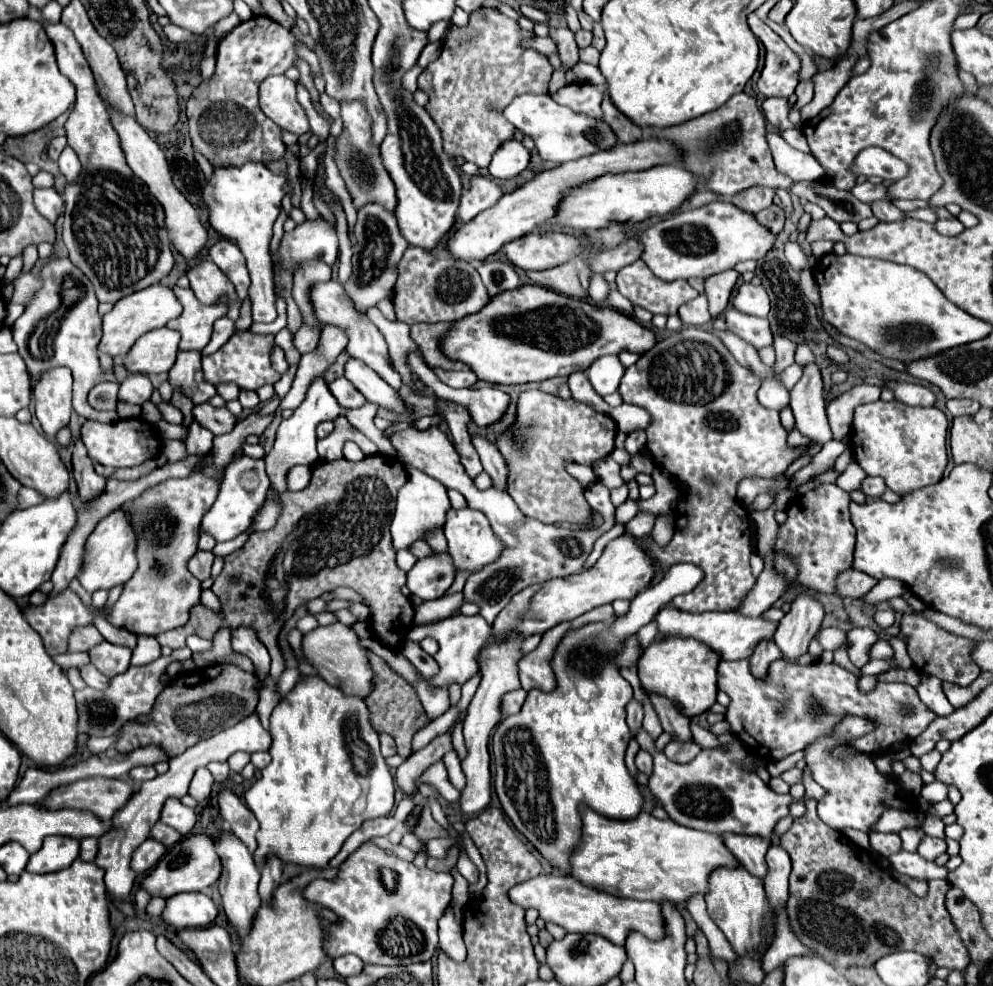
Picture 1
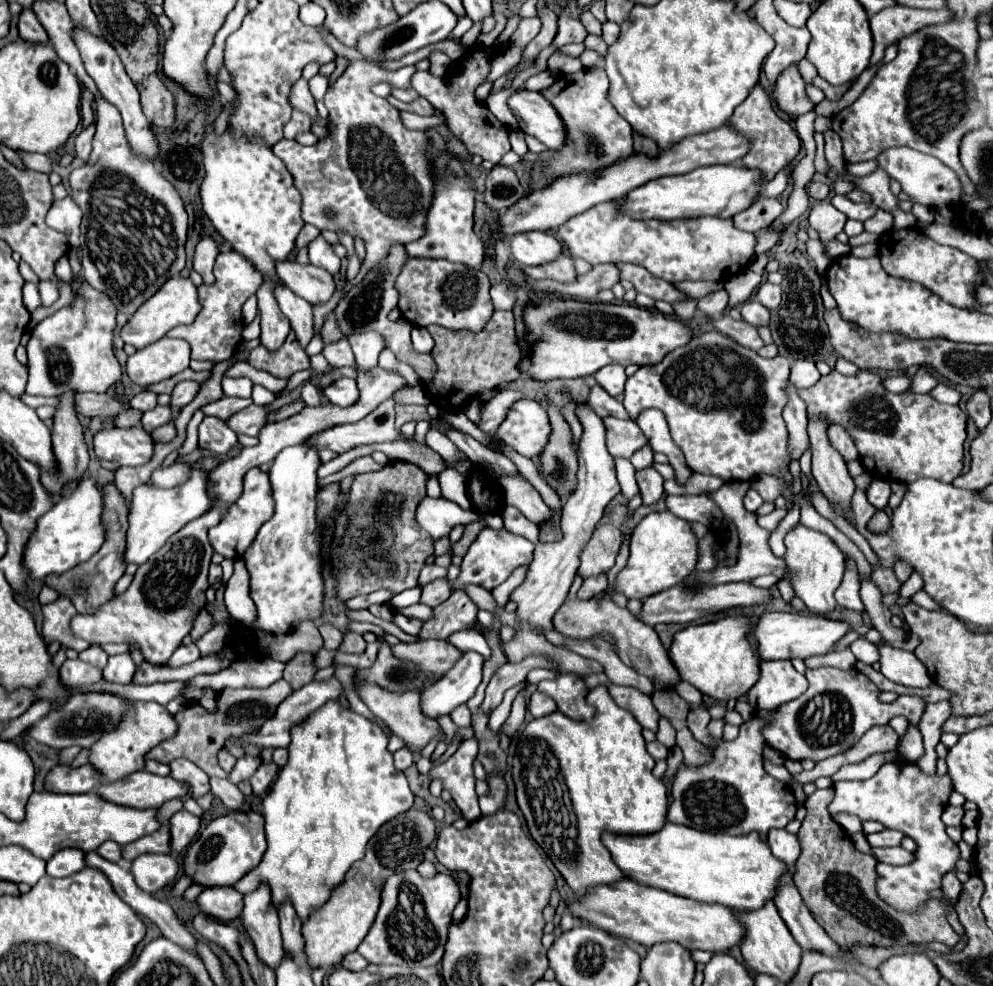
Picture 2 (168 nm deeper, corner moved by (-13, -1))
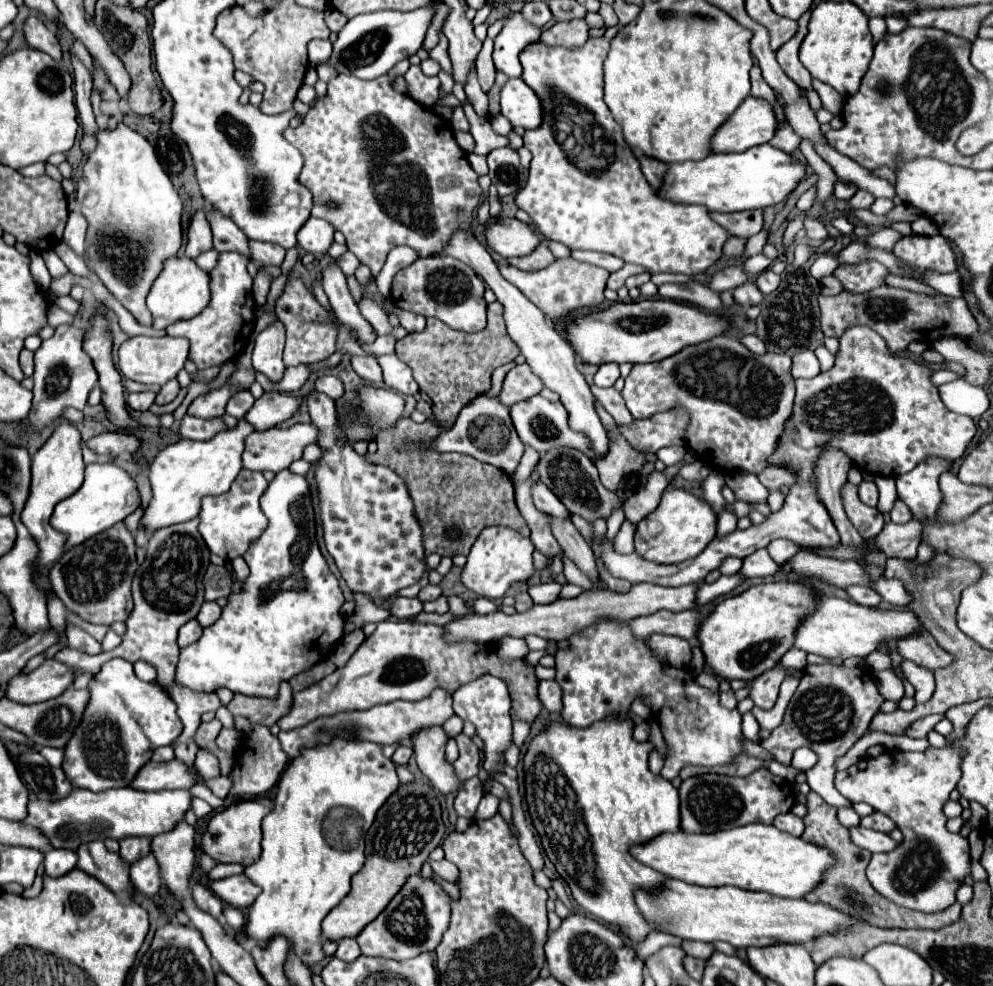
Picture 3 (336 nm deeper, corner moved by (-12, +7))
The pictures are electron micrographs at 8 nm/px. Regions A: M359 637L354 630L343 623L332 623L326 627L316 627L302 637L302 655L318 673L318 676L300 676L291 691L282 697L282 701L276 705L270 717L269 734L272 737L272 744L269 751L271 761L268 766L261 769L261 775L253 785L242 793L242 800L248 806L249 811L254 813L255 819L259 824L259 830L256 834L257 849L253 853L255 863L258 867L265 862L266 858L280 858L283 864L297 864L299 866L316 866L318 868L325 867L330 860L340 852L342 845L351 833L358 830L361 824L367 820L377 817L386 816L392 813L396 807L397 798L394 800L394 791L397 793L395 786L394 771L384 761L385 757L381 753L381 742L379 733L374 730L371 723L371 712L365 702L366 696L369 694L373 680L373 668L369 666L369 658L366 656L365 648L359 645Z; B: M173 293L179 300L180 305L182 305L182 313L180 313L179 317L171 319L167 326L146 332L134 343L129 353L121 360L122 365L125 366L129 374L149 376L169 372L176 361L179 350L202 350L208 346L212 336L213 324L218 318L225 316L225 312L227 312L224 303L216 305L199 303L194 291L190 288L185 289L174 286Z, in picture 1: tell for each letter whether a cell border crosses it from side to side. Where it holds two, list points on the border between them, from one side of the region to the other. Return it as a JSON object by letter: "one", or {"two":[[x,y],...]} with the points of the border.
{"A":{"two":[[318,676],[330,685],[337,686],[345,694],[354,694],[364,699]]},"B":{"two":[[167,327],[177,332],[179,336],[179,349]]}}

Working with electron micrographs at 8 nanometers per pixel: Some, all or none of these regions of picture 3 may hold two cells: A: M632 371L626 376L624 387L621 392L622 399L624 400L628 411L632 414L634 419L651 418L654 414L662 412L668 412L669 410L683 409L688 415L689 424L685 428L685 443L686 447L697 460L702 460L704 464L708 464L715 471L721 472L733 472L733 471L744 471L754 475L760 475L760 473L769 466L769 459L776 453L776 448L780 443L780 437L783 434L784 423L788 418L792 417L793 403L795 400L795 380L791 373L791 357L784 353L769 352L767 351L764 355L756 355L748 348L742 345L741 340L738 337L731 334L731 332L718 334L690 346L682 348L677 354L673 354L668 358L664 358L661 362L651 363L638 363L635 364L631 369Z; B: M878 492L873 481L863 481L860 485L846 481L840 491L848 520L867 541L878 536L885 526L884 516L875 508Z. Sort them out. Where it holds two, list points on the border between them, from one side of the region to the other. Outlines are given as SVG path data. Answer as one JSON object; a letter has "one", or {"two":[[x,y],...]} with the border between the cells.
{"A":"one","B":{"two":[[859,485],[857,488],[859,498],[867,505],[874,507]]}}

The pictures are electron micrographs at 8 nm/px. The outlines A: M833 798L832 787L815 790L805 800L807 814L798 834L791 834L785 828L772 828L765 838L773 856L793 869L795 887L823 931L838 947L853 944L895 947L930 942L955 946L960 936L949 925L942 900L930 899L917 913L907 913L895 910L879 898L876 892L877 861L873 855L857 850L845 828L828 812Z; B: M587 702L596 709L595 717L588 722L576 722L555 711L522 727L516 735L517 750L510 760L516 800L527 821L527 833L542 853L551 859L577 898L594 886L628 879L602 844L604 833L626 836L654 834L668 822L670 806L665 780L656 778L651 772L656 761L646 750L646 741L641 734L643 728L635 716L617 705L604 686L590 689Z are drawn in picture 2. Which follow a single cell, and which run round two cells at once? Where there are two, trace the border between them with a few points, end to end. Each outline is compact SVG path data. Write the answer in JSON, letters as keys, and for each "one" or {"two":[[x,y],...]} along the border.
{"A":{"two":[[796,834],[800,854],[796,859],[793,869]]},"B":"one"}

